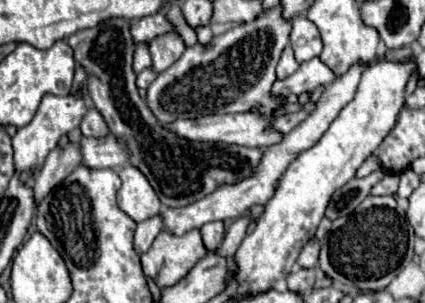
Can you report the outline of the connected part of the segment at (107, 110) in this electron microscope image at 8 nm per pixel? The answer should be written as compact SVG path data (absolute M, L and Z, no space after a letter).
M109 18L93 28L85 28L69 36L69 46L75 52L75 62L87 72L87 92L95 108L103 114L111 134L125 142L131 164L137 166L151 186L155 188L159 200L165 206L185 206L185 202L195 202L211 194L219 184L233 184L243 176L251 174L251 168L259 164L261 150L245 148L233 144L203 144L179 140L173 132L167 132L163 124L157 122L153 112L141 100L135 86L133 72L133 52L135 42L131 36L131 22L125 18Z

